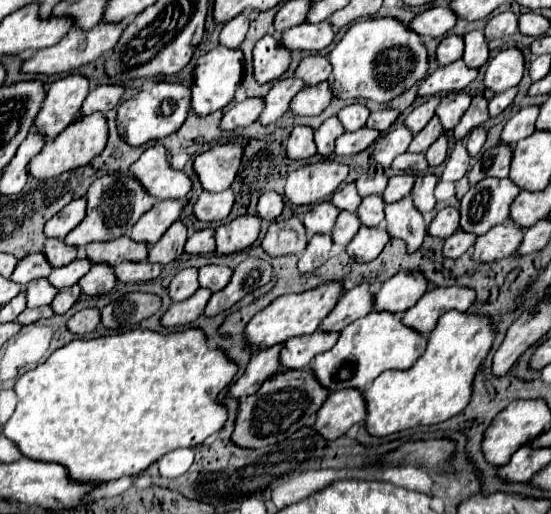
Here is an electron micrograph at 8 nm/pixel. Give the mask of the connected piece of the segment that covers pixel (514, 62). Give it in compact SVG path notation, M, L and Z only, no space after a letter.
M516 47L502 49L494 59L490 59L484 85L494 93L502 93L516 87L524 75L524 57Z

